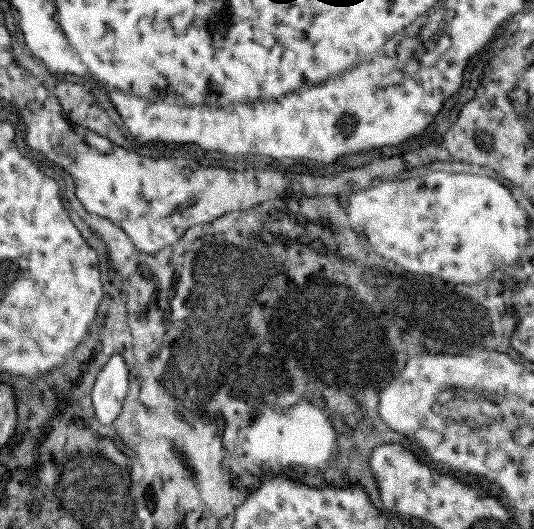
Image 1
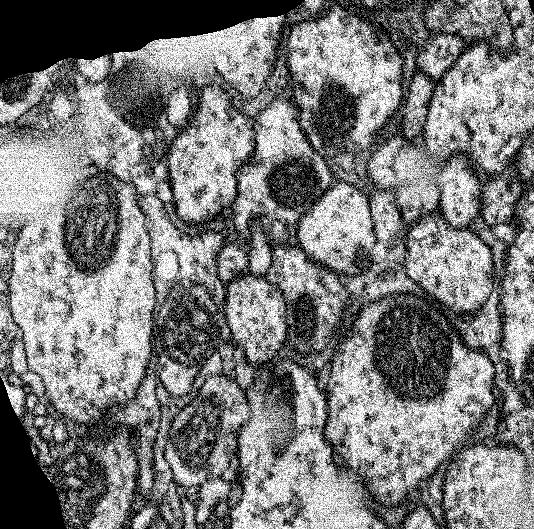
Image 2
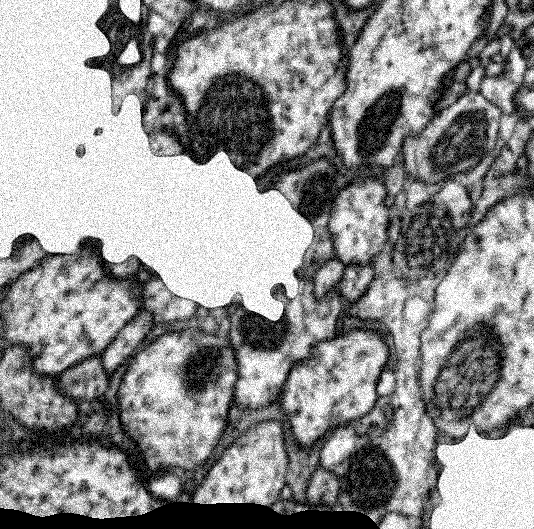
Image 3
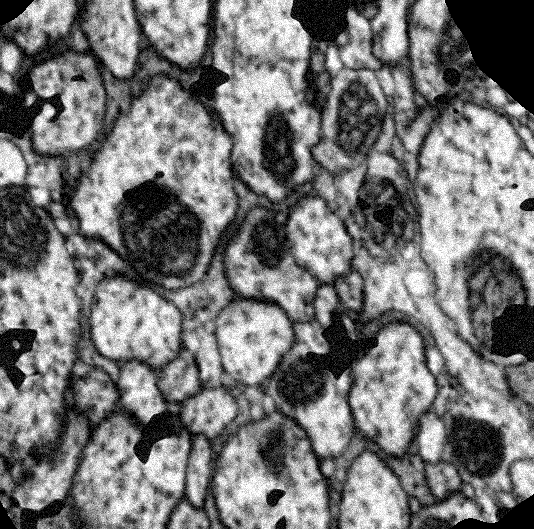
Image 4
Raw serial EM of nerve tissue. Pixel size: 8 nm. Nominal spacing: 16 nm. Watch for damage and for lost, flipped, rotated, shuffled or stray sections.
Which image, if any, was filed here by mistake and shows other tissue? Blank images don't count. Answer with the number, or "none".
1

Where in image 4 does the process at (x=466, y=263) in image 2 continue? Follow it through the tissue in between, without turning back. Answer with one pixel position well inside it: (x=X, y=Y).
(x=129, y=321)

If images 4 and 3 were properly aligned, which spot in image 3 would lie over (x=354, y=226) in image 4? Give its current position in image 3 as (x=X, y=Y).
(x=396, y=228)

